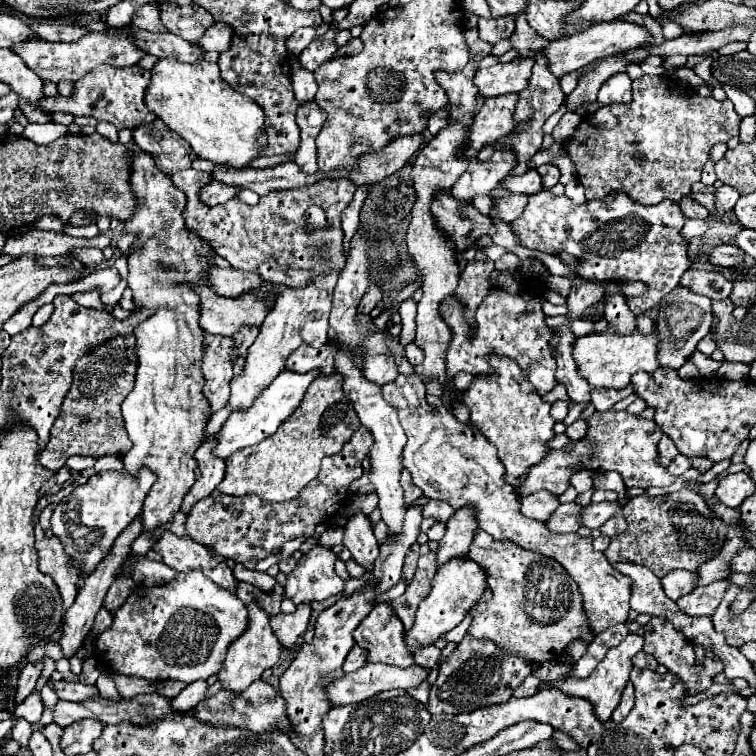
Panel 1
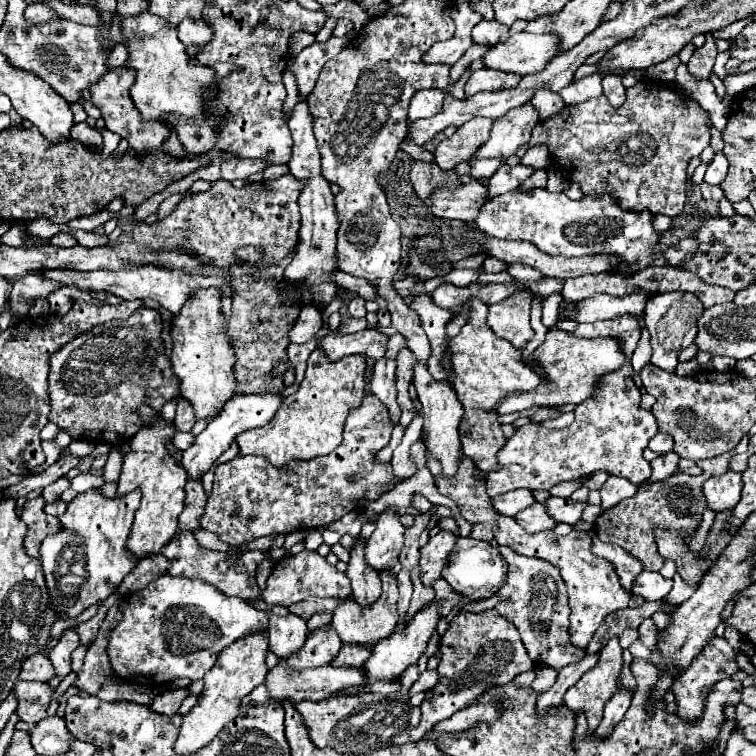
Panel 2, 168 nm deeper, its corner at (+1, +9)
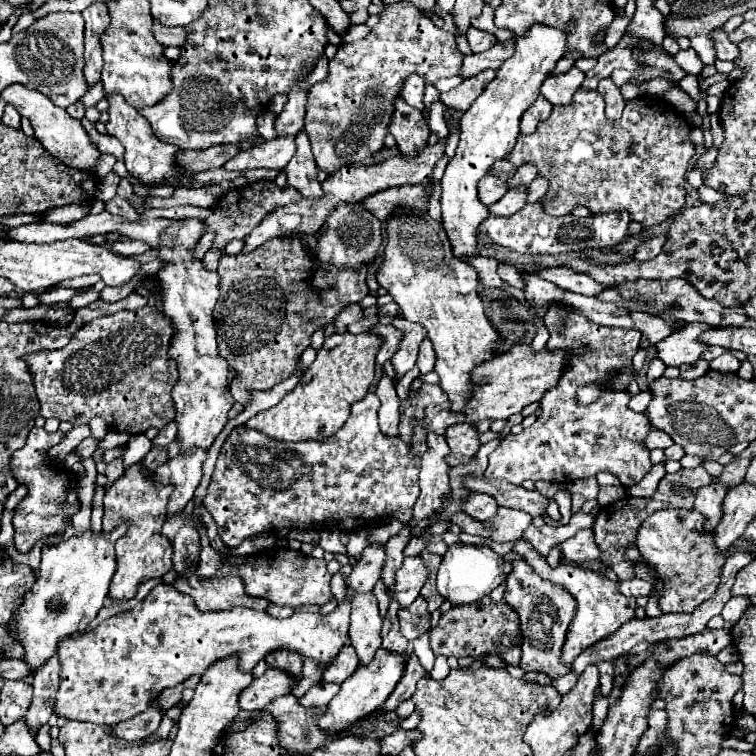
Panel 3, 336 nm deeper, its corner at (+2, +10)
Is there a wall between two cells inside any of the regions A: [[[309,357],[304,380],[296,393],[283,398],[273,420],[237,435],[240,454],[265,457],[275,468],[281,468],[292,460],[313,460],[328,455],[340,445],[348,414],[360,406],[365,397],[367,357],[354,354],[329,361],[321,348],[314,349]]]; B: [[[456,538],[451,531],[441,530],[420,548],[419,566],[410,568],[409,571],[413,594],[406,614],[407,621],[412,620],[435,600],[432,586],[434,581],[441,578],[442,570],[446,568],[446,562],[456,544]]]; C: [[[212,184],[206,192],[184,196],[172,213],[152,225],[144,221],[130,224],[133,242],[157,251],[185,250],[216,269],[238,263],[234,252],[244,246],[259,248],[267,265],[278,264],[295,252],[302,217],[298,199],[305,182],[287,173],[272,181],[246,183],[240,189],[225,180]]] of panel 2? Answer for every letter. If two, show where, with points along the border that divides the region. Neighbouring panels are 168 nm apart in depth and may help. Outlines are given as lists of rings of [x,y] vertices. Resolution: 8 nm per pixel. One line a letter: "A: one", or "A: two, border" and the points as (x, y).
A: one
B: two, border (419, 566), (420, 581), (424, 585), (431, 586)
C: one

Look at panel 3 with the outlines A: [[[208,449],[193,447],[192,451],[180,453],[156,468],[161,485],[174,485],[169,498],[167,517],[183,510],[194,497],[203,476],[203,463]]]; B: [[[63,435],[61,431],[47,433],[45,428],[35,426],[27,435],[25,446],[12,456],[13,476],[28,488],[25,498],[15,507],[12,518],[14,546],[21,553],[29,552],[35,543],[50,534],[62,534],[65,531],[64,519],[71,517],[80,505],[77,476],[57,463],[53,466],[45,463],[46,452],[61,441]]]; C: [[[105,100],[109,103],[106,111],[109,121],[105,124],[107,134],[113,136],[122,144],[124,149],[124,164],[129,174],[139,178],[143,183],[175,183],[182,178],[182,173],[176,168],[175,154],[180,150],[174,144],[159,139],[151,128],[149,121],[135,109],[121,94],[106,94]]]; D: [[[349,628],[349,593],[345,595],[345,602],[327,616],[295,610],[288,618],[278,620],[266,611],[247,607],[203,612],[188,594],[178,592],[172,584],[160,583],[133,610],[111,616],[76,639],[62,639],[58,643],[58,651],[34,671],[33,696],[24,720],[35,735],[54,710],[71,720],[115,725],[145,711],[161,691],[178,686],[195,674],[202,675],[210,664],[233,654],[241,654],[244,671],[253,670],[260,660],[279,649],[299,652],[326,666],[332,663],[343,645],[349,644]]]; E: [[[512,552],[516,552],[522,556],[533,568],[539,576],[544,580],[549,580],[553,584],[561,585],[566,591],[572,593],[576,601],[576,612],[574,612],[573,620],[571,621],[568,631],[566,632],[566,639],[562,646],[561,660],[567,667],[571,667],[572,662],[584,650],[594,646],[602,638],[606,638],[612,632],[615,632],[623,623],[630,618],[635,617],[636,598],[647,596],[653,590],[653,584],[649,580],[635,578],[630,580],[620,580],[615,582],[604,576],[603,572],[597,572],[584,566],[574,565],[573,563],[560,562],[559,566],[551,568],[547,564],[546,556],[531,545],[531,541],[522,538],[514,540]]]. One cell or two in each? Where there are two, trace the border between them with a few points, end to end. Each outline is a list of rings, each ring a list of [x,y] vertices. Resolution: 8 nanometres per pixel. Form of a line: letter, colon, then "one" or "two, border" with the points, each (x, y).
A: one
B: one
C: one
D: two, border (57, 652), (61, 668), (59, 673), (60, 683), (54, 698), (54, 709)
E: two, border (619, 581), (618, 589), (623, 594), (635, 598)

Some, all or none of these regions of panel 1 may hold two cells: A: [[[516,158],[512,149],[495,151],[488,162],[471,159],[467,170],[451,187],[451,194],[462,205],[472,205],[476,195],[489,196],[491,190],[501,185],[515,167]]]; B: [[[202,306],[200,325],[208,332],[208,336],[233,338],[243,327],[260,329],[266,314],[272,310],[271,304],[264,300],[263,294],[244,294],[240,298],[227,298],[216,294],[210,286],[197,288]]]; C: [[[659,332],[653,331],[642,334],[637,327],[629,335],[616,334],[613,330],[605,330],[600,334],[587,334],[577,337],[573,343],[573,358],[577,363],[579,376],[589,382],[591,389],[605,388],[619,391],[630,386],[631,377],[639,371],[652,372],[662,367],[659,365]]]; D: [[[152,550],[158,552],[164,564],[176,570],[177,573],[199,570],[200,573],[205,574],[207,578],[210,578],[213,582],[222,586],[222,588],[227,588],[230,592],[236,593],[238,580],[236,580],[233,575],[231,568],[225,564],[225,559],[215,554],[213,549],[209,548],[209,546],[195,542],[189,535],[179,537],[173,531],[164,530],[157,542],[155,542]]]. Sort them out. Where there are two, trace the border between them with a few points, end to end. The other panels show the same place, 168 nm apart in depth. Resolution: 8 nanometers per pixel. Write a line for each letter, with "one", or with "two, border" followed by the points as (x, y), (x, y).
A: one
B: one
C: one
D: one

